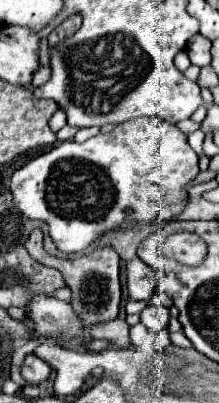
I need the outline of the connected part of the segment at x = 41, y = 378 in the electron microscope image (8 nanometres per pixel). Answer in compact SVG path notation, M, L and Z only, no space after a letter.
M29 354L25 358L23 368L21 368L21 376L29 386L43 386L49 380L49 372L51 372L49 364L45 364L43 360L39 360L33 354Z

